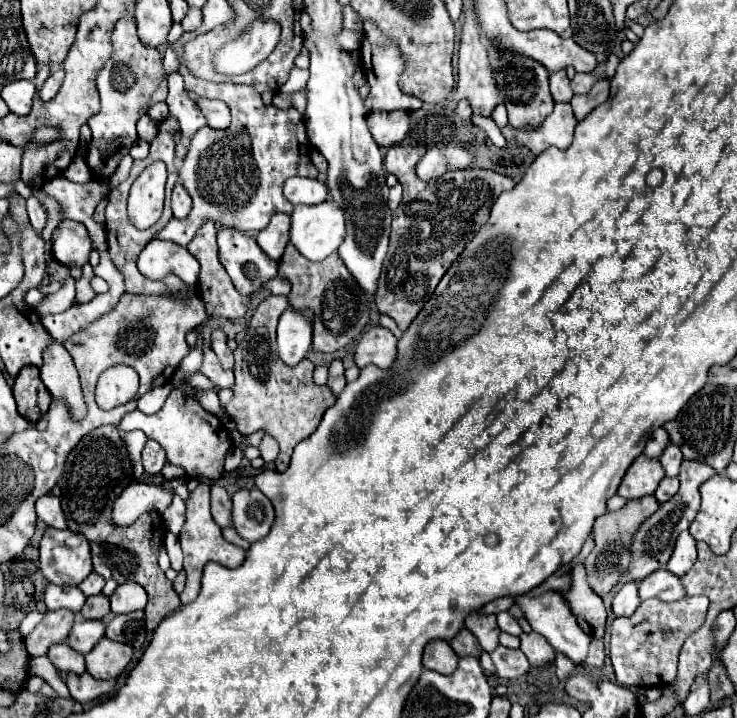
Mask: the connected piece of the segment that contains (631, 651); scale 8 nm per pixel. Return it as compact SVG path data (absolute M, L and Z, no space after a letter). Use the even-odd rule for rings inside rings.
M686 596L678 602L644 600L632 616L616 618L610 638L610 660L616 672L616 680L626 688L664 686L672 682L676 678L682 644L704 624L706 612L708 598Z

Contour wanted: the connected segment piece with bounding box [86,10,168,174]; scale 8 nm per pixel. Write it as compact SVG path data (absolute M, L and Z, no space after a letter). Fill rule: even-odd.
M126 10L122 18L116 22L112 32L112 56L108 64L96 76L98 92L100 92L100 112L88 120L92 130L92 146L88 148L86 162L90 170L100 174L104 170L106 158L114 152L122 150L122 154L134 144L136 136L136 122L140 116L146 114L148 106L154 102L166 102L168 84L166 72L162 68L162 56L156 48L148 48L136 34L136 20L134 12Z

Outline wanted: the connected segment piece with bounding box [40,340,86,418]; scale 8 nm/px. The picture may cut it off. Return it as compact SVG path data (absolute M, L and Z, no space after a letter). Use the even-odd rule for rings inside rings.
M52 342L44 350L44 364L40 368L42 382L46 384L48 392L54 398L62 398L68 402L70 412L76 418L82 418L86 414L86 404L82 398L80 378L76 374L76 366L72 362L72 356L60 342Z

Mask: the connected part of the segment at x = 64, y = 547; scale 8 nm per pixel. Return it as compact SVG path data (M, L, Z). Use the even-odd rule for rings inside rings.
M48 528L46 534L40 540L40 570L44 574L44 578L50 582L44 594L44 602L48 606L48 610L58 610L58 608L66 608L72 612L78 612L84 606L86 596L76 588L80 582L84 582L84 578L88 578L88 574L92 572L92 560L90 560L90 544L84 536L80 536L78 546L70 546L70 540L74 538L72 530L56 530L56 528Z

